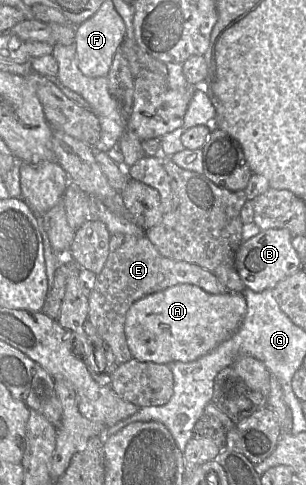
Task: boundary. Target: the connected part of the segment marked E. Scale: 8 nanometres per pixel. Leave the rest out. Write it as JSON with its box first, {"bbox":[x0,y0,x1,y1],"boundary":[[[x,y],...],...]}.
{"bbox":[88,235,229,364],"boundary":[[[111,235],[108,258],[88,296],[88,320],[120,364],[133,358],[124,331],[126,313],[131,305],[146,295],[178,284],[195,285],[210,294],[229,292],[210,271],[196,264],[175,261],[161,255],[147,236]]]}

